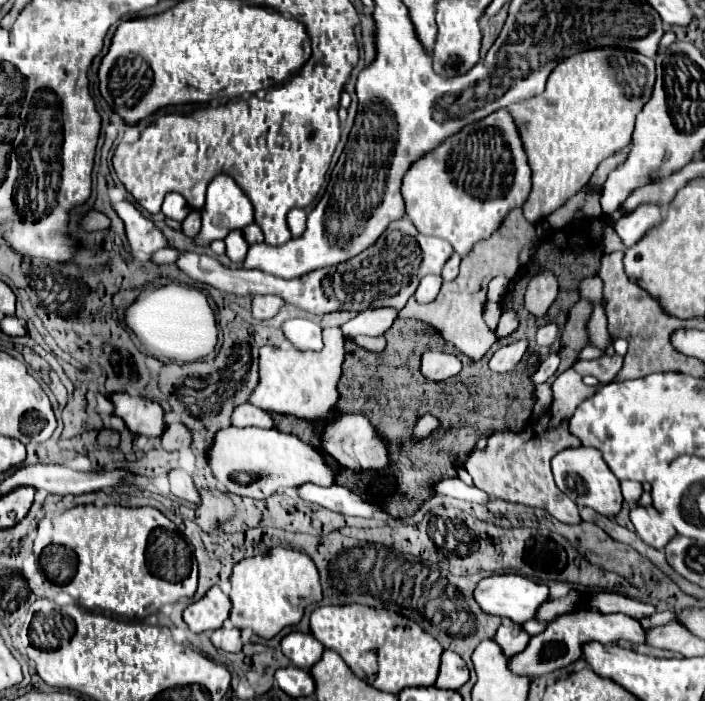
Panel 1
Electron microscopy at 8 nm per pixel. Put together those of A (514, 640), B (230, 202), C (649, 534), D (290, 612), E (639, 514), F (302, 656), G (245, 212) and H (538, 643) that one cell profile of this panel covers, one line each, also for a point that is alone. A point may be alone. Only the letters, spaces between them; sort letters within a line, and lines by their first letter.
A
B G
C E
D
F
H

